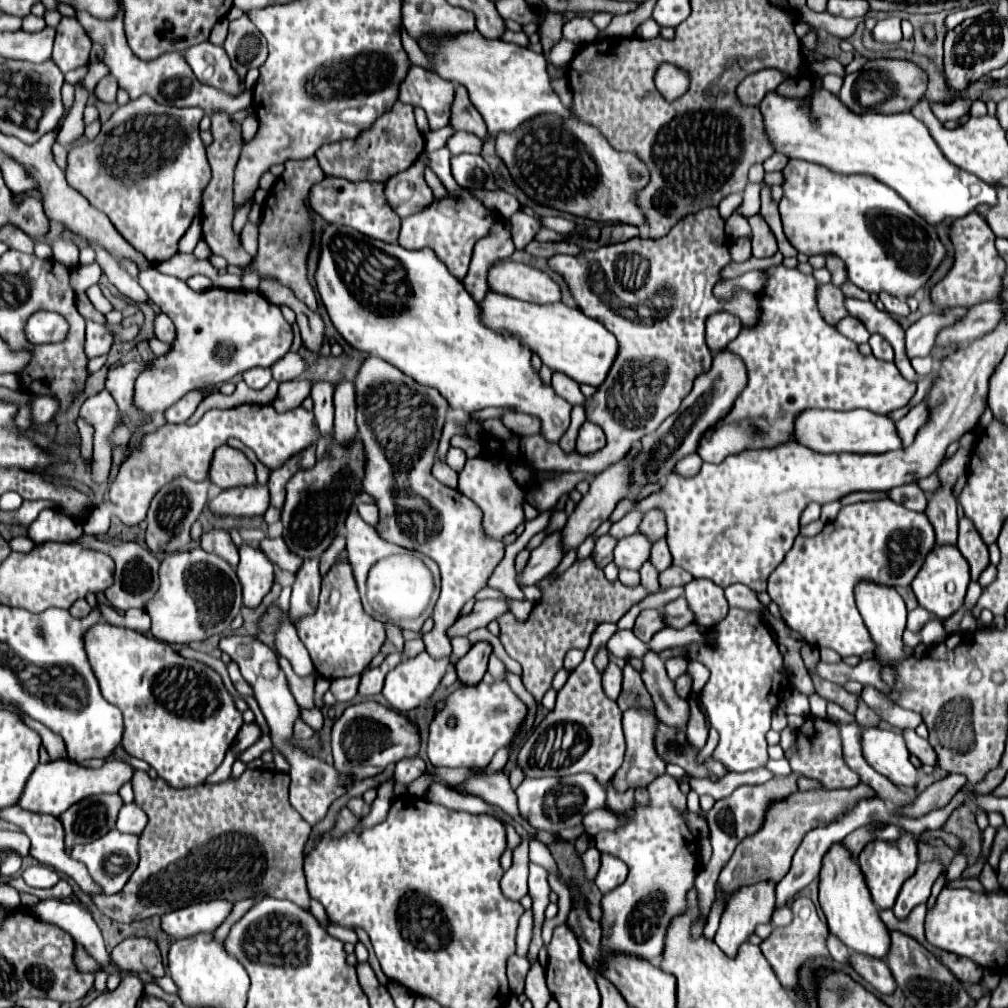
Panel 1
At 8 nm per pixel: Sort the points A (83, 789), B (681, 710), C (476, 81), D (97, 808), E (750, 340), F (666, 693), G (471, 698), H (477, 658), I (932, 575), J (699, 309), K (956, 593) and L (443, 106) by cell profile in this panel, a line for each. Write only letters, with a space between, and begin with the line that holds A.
A
B F
C
D
E
G
H
I K
J
L

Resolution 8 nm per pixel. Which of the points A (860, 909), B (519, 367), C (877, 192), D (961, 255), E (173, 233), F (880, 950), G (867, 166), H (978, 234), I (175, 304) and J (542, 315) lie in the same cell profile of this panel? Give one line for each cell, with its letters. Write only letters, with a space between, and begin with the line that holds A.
A F
B
C
D H
E
G
I
J

